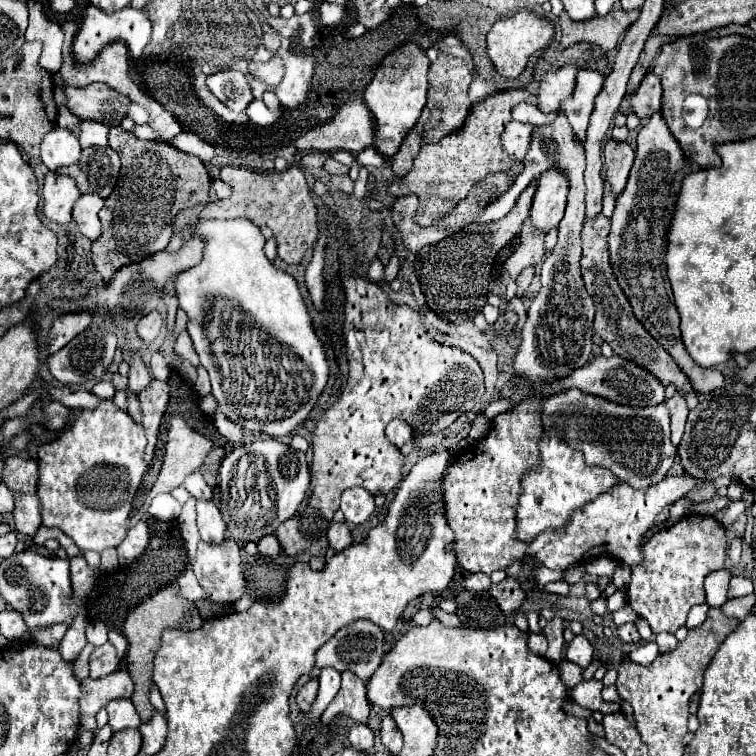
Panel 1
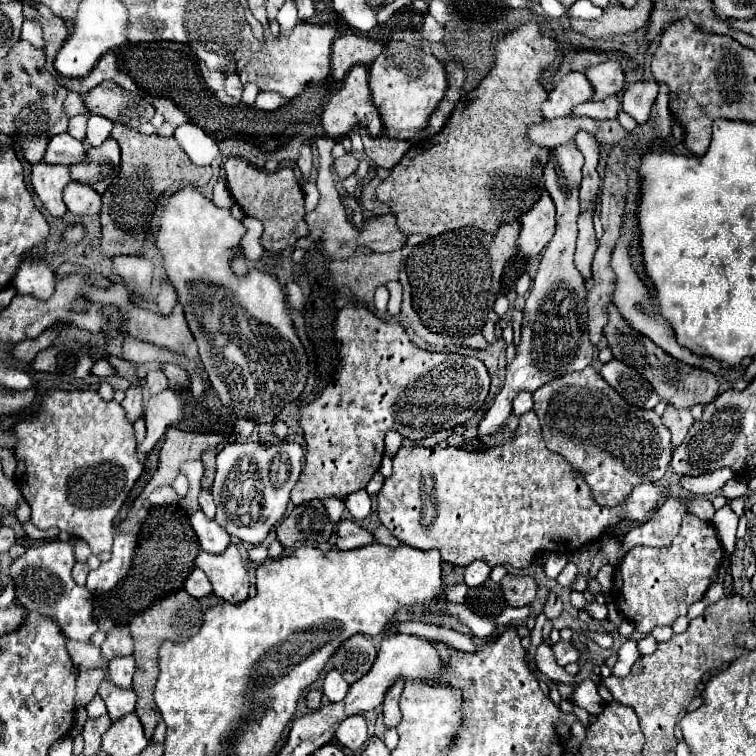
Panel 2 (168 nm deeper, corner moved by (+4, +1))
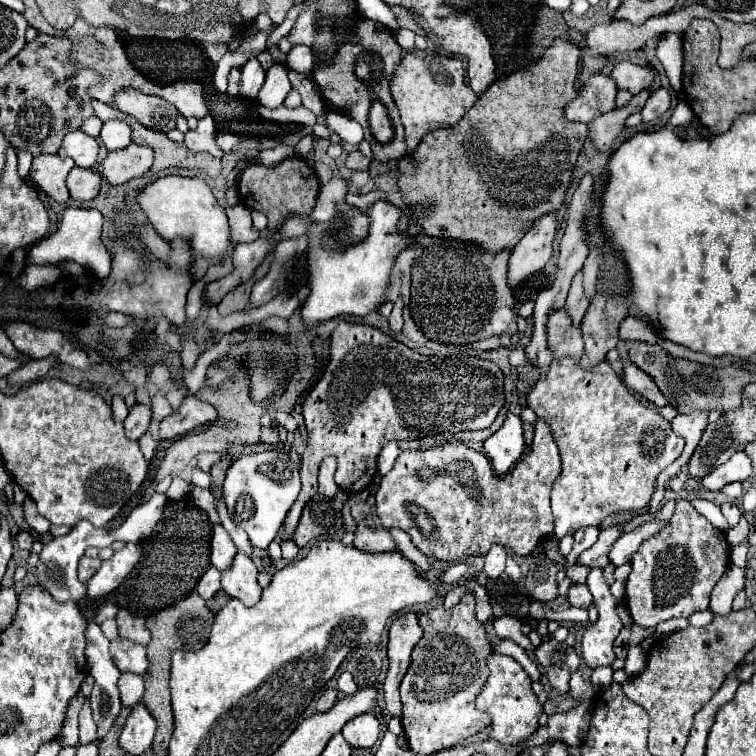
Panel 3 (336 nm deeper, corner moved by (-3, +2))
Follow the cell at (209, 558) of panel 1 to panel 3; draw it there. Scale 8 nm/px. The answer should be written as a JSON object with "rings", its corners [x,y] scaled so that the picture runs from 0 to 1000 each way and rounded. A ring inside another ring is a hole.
{"rings":[[[315,730],[310,738],[310,749],[294,757],[294,778],[307,788],[320,794],[325,802],[336,802],[344,794],[347,778],[339,767],[339,746],[325,738],[325,733]]]}

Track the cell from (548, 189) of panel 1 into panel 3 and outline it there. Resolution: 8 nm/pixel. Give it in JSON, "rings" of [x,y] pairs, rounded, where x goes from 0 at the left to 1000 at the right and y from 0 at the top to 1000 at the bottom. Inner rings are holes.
{"rings":[[[722,283],[677,328],[672,344],[672,378],[680,384],[696,368],[714,360],[730,339],[730,317],[735,310],[735,286]]]}

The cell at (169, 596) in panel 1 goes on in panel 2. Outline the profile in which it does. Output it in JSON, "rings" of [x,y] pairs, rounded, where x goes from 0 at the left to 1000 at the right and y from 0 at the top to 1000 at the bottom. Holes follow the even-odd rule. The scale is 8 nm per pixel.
{"rings":[[[231,782],[231,784],[221,787],[218,792],[208,795],[205,800],[200,800],[192,811],[179,813],[179,819],[171,827],[176,851],[179,851],[176,869],[181,874],[181,888],[179,888],[179,896],[176,896],[176,914],[181,917],[179,946],[184,948],[194,978],[200,978],[200,972],[205,967],[205,959],[213,951],[213,946],[205,935],[205,927],[202,927],[202,909],[205,909],[205,898],[208,898],[208,890],[210,890],[210,885],[208,885],[208,858],[213,856],[216,845],[226,845],[226,848],[234,848],[234,851],[247,848],[250,843],[255,843],[263,835],[266,824],[269,824],[269,811],[266,811],[263,795],[253,787],[247,787],[245,782]]]}

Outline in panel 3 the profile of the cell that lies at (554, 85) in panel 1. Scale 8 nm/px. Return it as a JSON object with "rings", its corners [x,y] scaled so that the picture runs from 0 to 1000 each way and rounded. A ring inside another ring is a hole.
{"rings":[[[788,98],[767,116],[765,130],[759,130],[749,146],[746,153],[751,159],[765,159],[772,164],[780,164],[788,153],[802,151],[815,143],[815,108],[807,101]]]}

